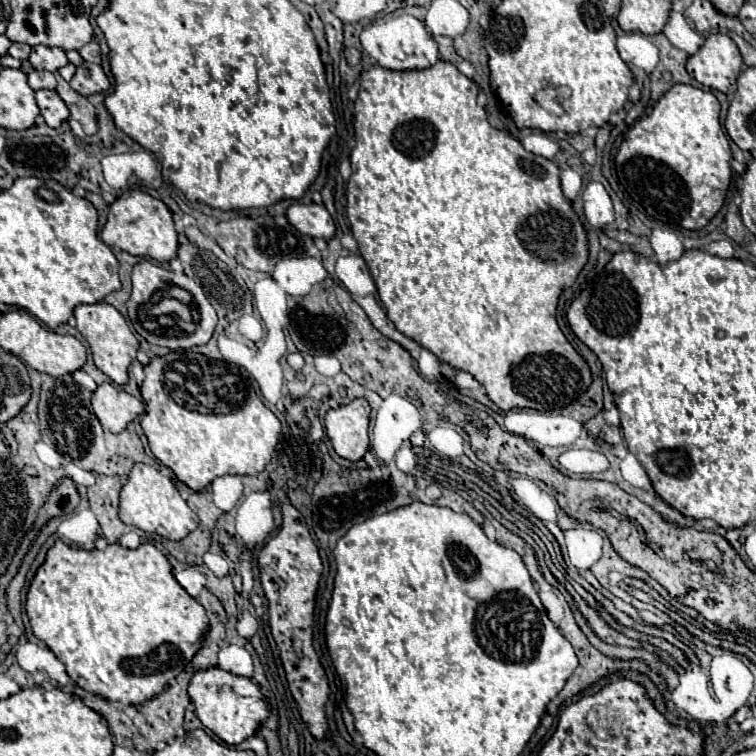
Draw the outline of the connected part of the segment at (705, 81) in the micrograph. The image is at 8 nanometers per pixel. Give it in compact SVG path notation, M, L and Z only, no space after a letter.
M710 35L698 53L688 59L686 69L700 85L728 95L736 91L742 55L728 35Z

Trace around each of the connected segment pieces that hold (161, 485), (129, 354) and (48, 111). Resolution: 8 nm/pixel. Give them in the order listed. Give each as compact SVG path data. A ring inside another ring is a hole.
M136 463L132 467L132 471L128 475L128 481L122 487L120 519L130 527L138 527L146 533L162 535L170 541L180 541L188 533L192 533L194 527L198 527L198 515L180 497L178 489L170 481L170 477L162 475L162 471L158 471L150 465L144 465L144 463Z
M100 301L94 305L78 305L74 309L74 317L76 329L92 349L96 367L104 375L108 375L116 385L124 385L128 381L128 367L136 359L136 351L138 351L138 339L132 335L126 319L106 301Z
M50 89L38 91L36 101L38 101L38 107L42 111L44 121L54 129L58 129L70 117L66 103L60 99L60 95L56 91L50 91Z

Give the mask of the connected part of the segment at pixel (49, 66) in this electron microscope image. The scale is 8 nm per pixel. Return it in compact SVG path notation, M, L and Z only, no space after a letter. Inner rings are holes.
M36 45L36 47L32 47L32 53L30 53L30 65L38 71L52 71L54 73L60 67L68 65L68 57L58 47Z

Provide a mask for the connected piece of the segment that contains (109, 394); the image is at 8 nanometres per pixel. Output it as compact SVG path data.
M104 383L92 395L92 409L104 429L110 433L120 433L128 423L144 413L144 403L120 387Z

